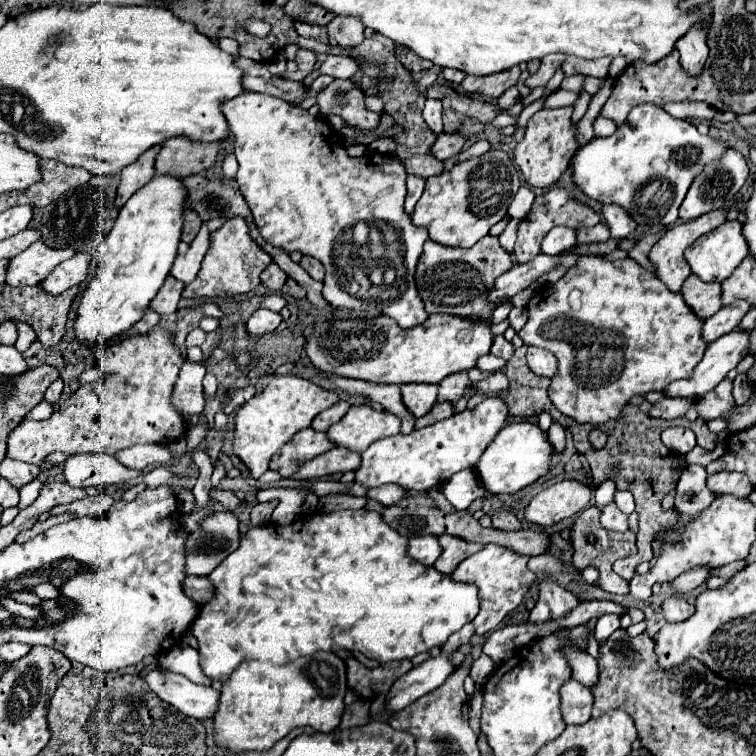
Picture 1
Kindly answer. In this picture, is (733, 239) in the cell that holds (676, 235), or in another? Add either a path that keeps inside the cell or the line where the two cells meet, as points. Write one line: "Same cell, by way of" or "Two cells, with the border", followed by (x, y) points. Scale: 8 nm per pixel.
Two cells, with the border (691, 274), (690, 266), (684, 257), (685, 250), (701, 236), (708, 234), (726, 221)

